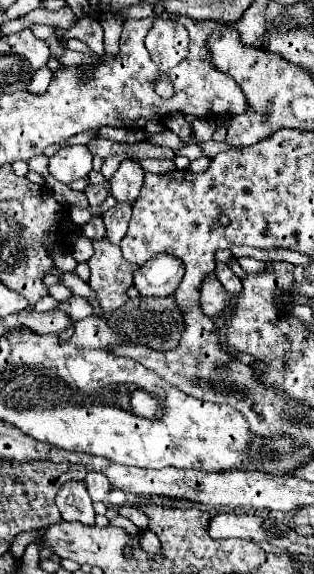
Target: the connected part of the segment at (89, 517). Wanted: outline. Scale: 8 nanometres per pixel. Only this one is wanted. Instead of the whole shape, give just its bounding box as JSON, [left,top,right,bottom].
[55,480,95,524]

